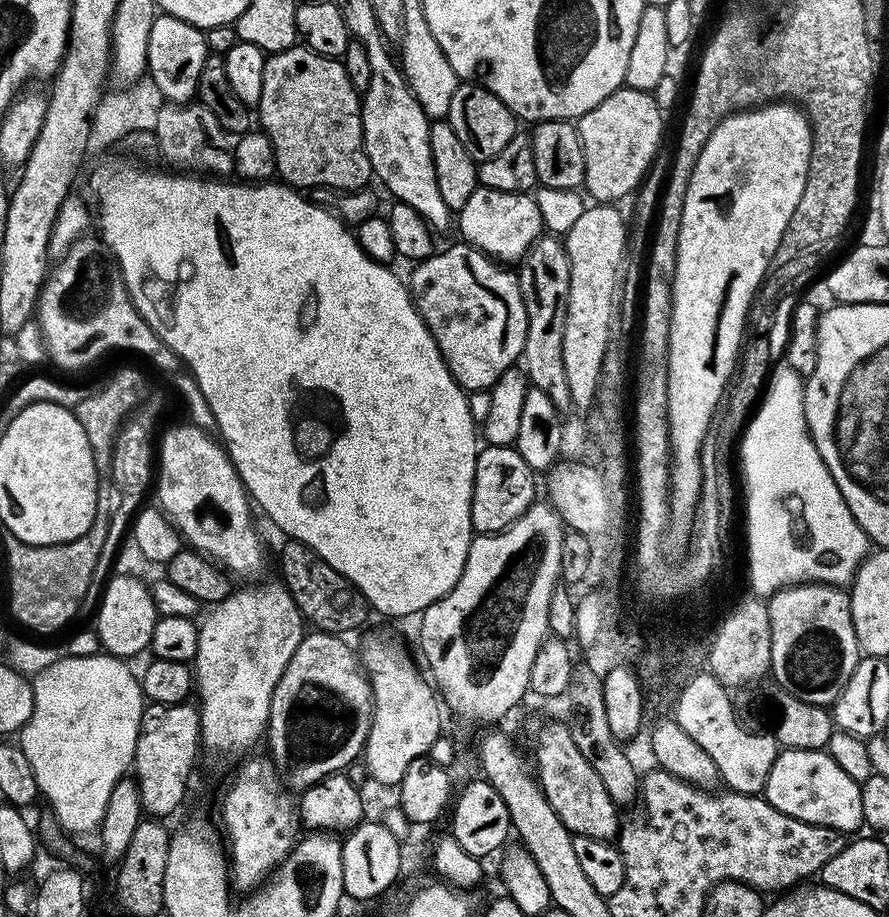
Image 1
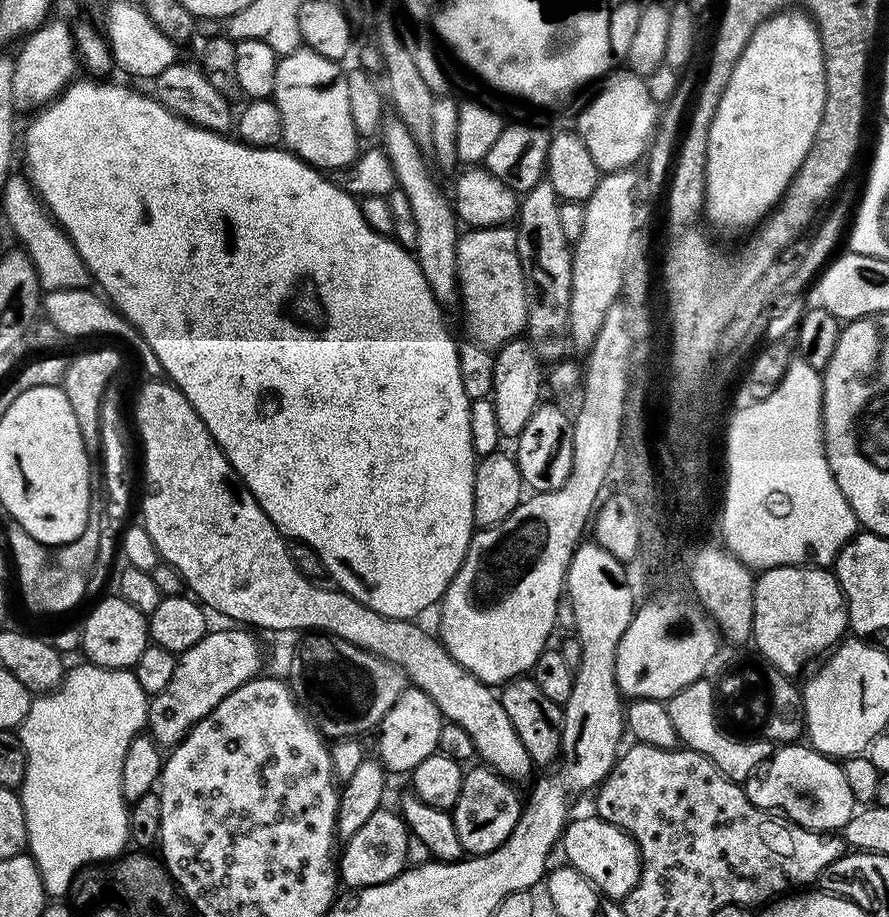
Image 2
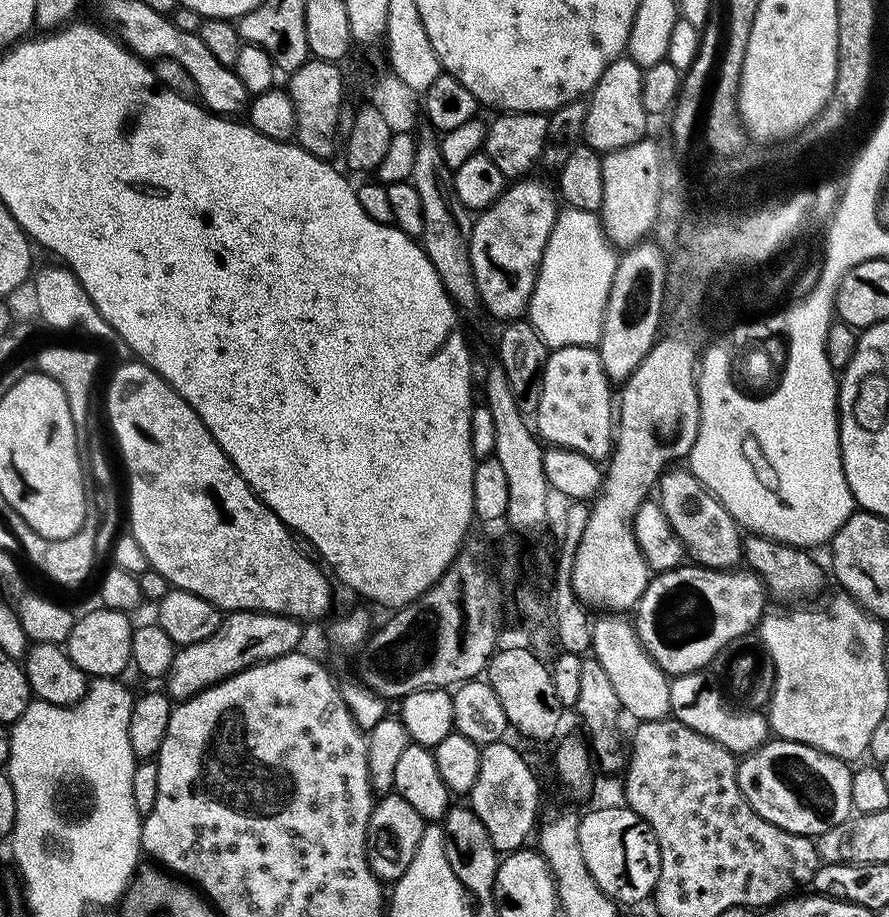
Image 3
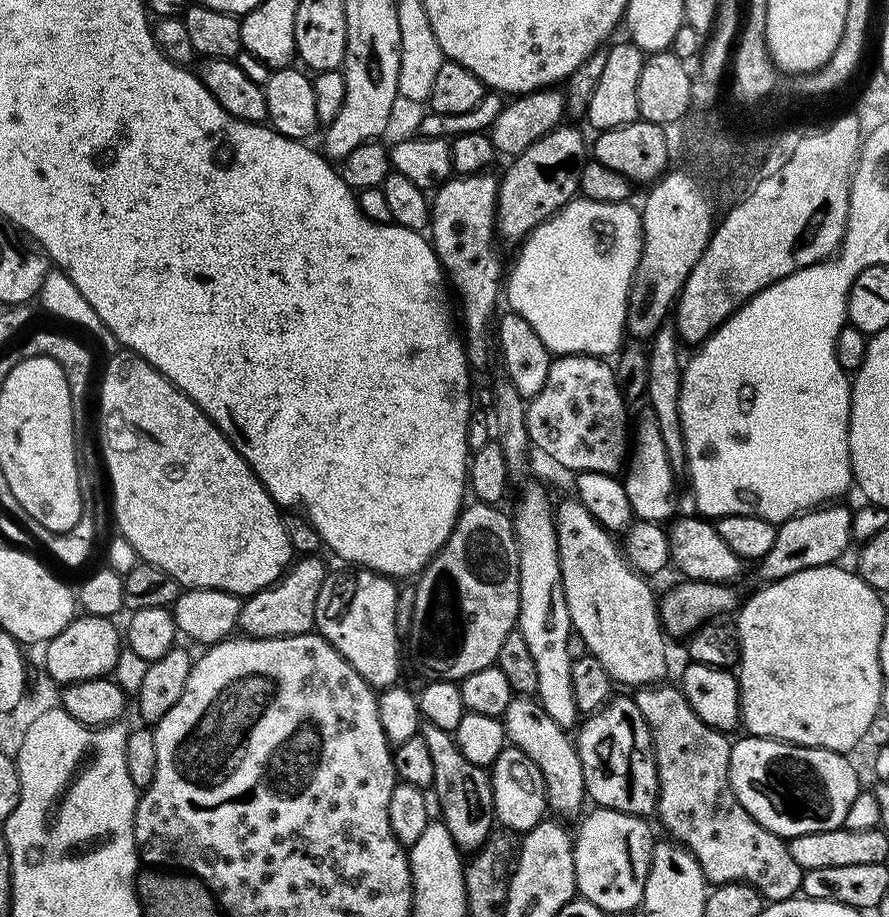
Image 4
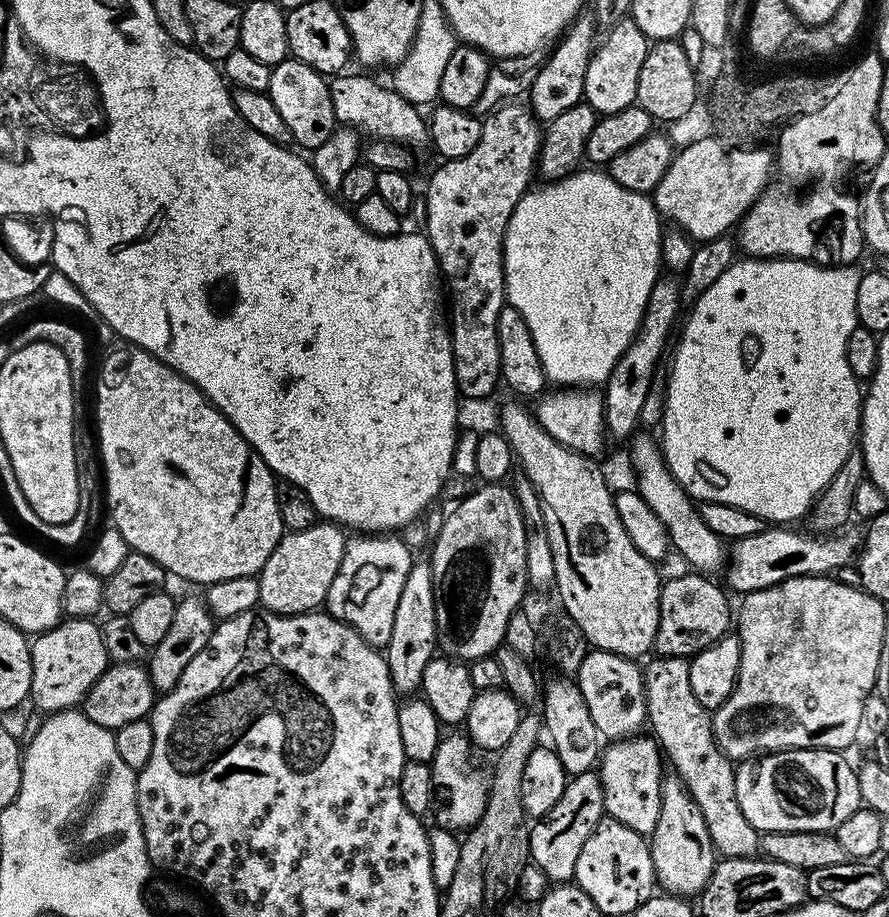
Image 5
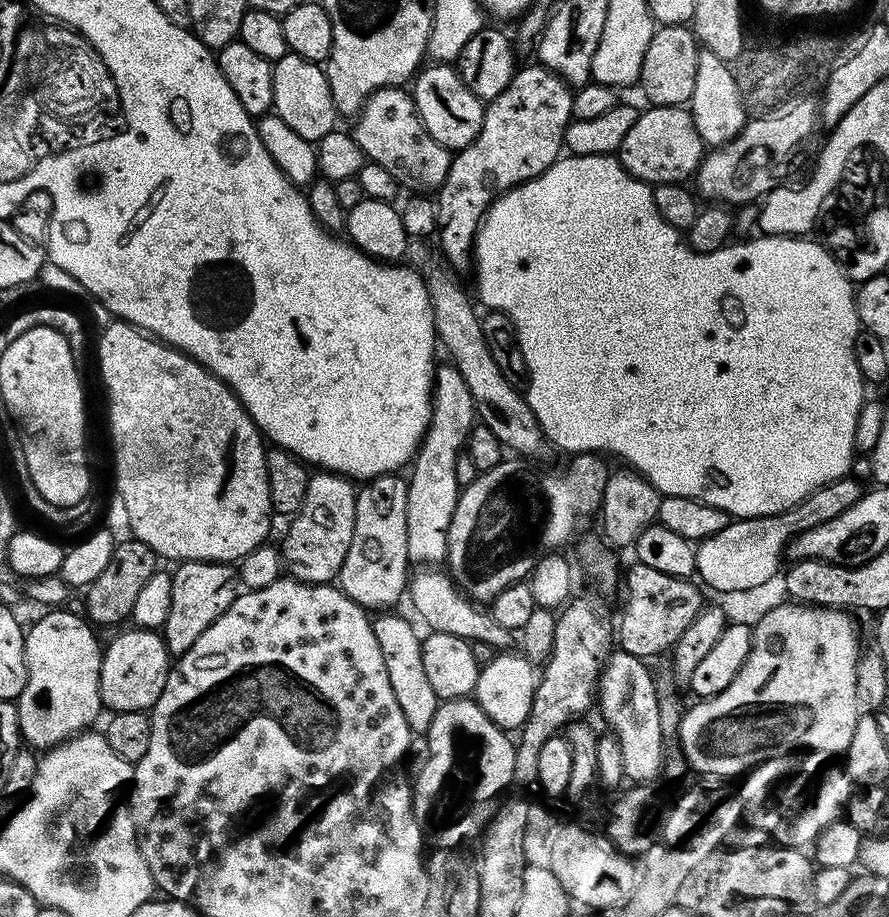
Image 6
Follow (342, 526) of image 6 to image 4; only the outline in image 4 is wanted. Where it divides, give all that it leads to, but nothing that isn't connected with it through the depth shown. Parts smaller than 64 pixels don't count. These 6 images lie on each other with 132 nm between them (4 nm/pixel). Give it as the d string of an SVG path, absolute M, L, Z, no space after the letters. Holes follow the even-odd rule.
M319 555L300 556L285 571L282 579L247 597L240 605L239 631L253 638L265 636L297 636L313 631L316 626L314 606L318 602L318 590L326 575Z

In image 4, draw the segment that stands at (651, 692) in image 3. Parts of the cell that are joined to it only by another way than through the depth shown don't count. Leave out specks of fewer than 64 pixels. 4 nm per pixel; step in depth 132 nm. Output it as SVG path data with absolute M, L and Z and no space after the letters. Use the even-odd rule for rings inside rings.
M570 498L557 503L554 515L566 606L572 619L573 633L582 636L587 655L598 658L617 685L629 684L629 689L635 690L661 683L668 672L668 660L664 657L666 637L660 627L658 596L652 584L629 564L617 537L592 517L580 499Z

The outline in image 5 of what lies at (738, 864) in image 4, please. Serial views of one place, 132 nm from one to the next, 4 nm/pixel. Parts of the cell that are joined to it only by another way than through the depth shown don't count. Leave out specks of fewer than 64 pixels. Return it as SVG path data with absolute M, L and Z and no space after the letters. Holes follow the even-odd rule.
M661 655L655 659L649 659L649 664L645 663L642 668L648 711L646 724L649 729L652 727L651 735L660 745L667 763L676 767L673 768L675 775L680 777L694 802L701 808L715 851L724 858L756 856L760 852L761 833L746 822L746 814L742 814L742 806L738 806L733 761L716 745L709 709L694 698L688 660L682 656Z

